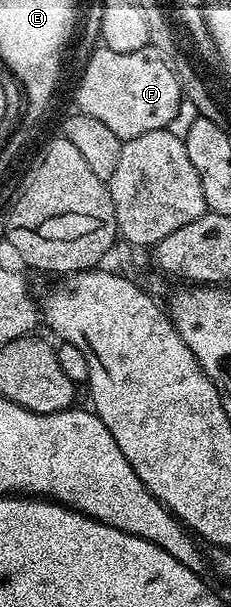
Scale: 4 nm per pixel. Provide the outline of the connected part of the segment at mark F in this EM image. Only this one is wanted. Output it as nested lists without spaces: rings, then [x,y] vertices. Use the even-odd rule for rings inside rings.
[[[146,46],[136,52],[112,52],[105,48],[98,51],[86,62],[86,71],[78,82],[77,109],[88,116],[96,116],[111,132],[123,140],[142,136],[146,132],[155,132],[156,129],[167,129],[170,121],[178,114],[178,105],[183,105],[184,99],[180,84],[173,76],[173,68],[162,55],[157,46]]]

